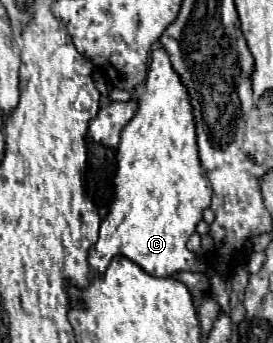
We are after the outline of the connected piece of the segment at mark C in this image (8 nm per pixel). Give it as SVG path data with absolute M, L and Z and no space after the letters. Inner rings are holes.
M163 47L153 49L149 73L145 81L145 91L139 97L139 107L133 115L133 119L125 125L121 133L119 153L117 153L117 175L115 175L115 203L109 209L109 215L101 221L99 239L89 251L89 265L97 275L103 275L107 269L107 263L123 255L143 267L149 275L173 275L181 271L191 273L207 273L213 277L213 297L221 305L223 311L229 311L229 295L231 295L231 279L219 275L217 271L207 269L205 263L197 261L197 255L187 251L185 243L195 233L197 223L201 221L203 211L211 205L211 183L207 179L205 169L199 161L199 149L197 149L197 133L195 133L195 117L193 107L189 99L189 91L183 85L181 77L173 69L169 61L169 53Z

